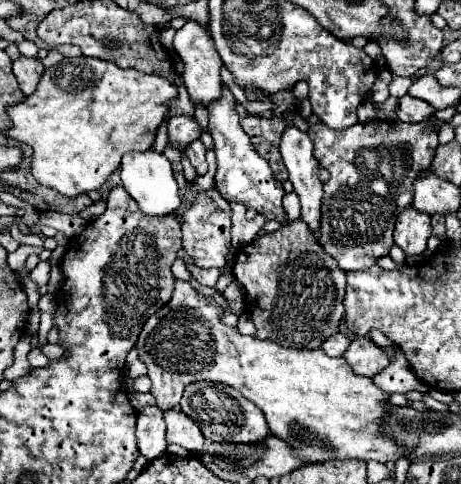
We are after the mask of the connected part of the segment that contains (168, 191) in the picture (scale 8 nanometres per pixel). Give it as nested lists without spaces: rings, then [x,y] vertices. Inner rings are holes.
[[[153,149],[143,153],[127,153],[121,161],[121,181],[123,187],[129,191],[129,195],[139,203],[139,209],[145,215],[167,215],[173,213],[179,205],[179,187],[173,177],[173,169],[169,159],[163,153],[157,153]]]

